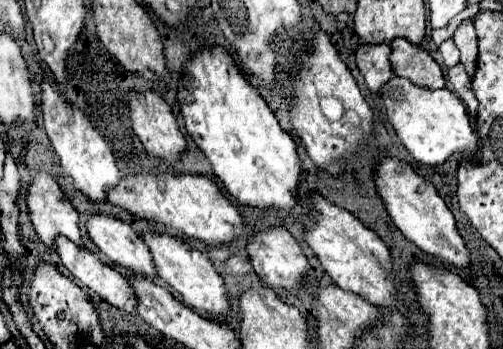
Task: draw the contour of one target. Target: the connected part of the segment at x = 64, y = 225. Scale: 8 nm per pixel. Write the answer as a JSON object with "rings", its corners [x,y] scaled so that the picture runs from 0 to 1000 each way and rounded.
{"rings":[[[70,493],[66,521],[58,527],[50,579],[54,579],[58,625],[62,625],[66,648],[70,648],[70,665],[78,670],[78,682],[82,682],[97,711],[105,711],[105,688],[109,688],[113,670],[137,676],[137,688],[145,688],[153,705],[165,705],[161,659],[157,659],[157,607],[141,590],[141,579],[133,579],[129,556],[121,550],[117,527],[105,516],[101,499],[93,499],[93,493]]]}

